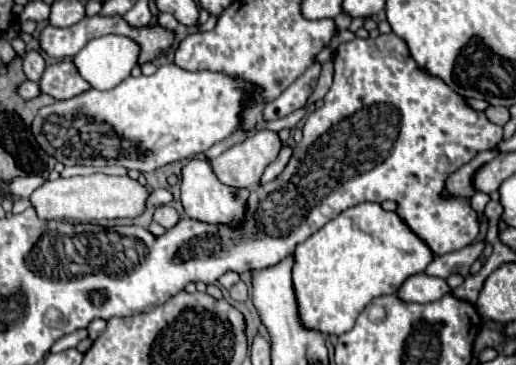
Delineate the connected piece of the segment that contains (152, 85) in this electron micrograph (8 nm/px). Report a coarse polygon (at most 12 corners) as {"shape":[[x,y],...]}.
{"shape":[[166,64],[38,110],[64,166],[152,172],[240,126],[252,86]]}

